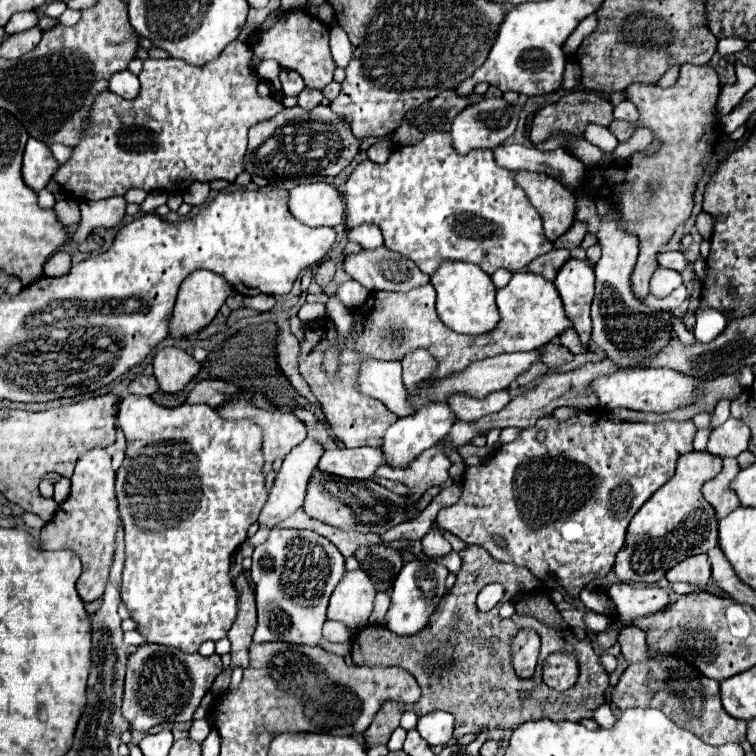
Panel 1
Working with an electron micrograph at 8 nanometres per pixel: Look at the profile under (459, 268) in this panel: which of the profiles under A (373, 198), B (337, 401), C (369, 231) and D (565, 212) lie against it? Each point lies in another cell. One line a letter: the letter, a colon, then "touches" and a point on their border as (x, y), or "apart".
A: touches (462, 261)
B: touches (453, 329)
C: apart
D: apart

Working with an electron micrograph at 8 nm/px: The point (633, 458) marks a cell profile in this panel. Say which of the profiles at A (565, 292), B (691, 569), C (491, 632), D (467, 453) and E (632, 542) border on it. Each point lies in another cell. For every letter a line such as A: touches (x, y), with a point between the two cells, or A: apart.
A: apart
B: apart
C: touches (505, 561)
D: touches (483, 462)
E: touches (644, 503)

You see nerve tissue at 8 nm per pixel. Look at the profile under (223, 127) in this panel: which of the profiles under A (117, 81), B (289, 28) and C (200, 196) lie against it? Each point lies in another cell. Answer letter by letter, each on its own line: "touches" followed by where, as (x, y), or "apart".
A: touches (125, 97)
B: touches (253, 52)
C: touches (193, 182)

